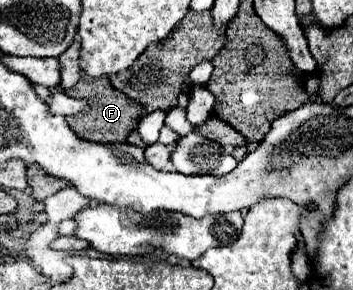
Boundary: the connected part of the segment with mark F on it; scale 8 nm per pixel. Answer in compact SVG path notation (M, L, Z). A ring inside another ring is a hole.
M83 73L79 85L75 85L71 89L63 89L61 85L57 85L57 89L63 91L65 95L69 95L69 97L87 99L89 101L89 107L83 113L67 117L67 125L79 137L85 137L85 141L93 141L93 143L127 143L129 133L135 131L139 119L147 115L143 105L139 105L137 101L131 101L121 91L117 91L109 83L107 77L89 77L87 73Z

